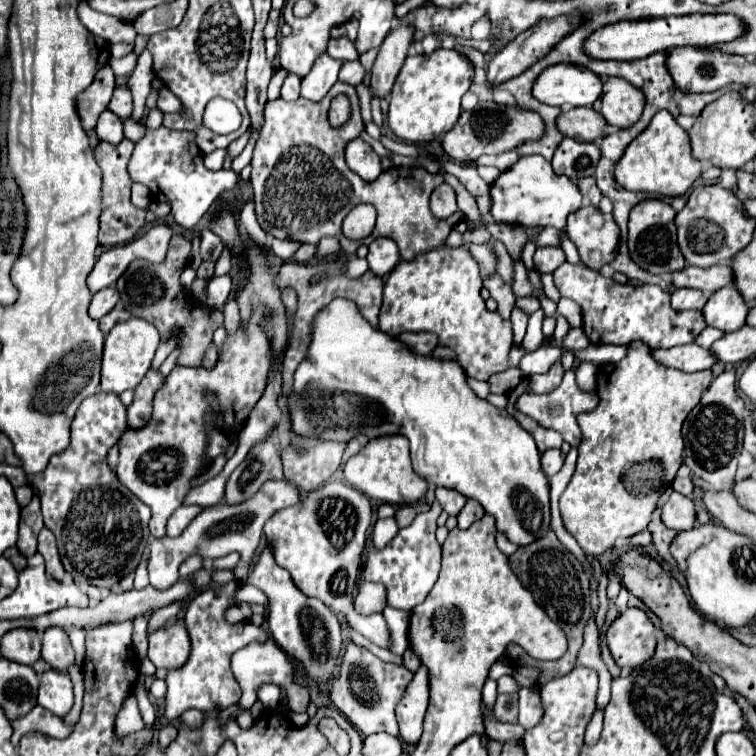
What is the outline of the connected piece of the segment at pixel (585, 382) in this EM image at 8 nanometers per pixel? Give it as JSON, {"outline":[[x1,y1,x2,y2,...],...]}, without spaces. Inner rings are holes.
{"outline":[[580,363,576,367,576,383,582,391,596,391,596,365,592,363]]}

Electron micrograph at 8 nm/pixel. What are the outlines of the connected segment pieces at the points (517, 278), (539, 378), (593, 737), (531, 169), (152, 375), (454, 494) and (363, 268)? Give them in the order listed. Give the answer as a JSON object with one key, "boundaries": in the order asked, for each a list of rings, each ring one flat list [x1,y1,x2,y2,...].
{"boundaries":[[[514,263,516,267,516,273,514,273,514,285,512,285,512,290,516,298,527,297,533,295,533,287,526,275,526,267,524,263]],[[556,363,546,375,532,375,532,377,524,377,520,381,518,387,514,387,510,393,508,393,508,401,516,401,518,395,522,393,552,393,554,387,560,385,564,377,564,369,560,363]],[[596,709,594,715,592,715,592,719,590,719,590,723,588,723,588,727,586,727,586,743,588,745,596,743,598,737,600,737,600,731,602,731,602,715,604,715,604,711,602,709]],[[540,155,520,157,508,171,504,171,490,187,492,217,496,223,516,223,524,227,566,227,566,217,582,205,578,187,552,171,552,165]],[[150,369,150,373,144,375,144,379,140,381,140,385,136,387,134,401,128,407,128,427,138,429,144,423,148,423,148,417,152,413,152,397,154,397,156,389,162,383,164,383,164,377,156,369]],[[438,487,436,489,436,501,442,505,442,509,448,515,458,515,460,509,464,507,464,503,466,503,466,497,460,495,458,491,452,491,452,489,446,489,446,487]],[[354,257,354,259,350,259,350,261,346,263,346,275,352,277,352,279,362,277,366,271,368,271,368,261,366,261,366,259]]]}

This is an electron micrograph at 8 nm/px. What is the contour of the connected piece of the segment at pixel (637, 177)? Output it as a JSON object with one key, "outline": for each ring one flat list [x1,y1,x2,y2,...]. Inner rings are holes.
{"outline":[[660,111,652,117,650,125,630,143,614,169,614,179,628,191,658,193,664,197,684,195,692,183,700,177,702,165,692,159,688,133,674,121,668,111]]}

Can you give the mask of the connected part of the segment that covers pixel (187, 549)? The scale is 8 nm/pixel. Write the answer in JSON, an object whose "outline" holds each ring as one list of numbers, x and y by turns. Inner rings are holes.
{"outline":[[272,481,272,483,264,483,264,487,260,487,260,491,248,501,248,503,240,503,240,505,224,505,218,503,214,507,204,509,188,527,182,535,178,537,160,537,154,539,148,547,148,577,150,577,150,585,154,589,168,589,170,585,174,585,178,581,178,567,180,563,190,557,190,555,200,555,200,557,224,557,232,551,238,551,242,555,242,561,237,565,237,571,234,571,235,581,246,584,246,575,250,571,250,561,252,555,256,551,256,547,260,545,262,535,260,527,274,515,274,511,284,509,284,507,292,507,299,502,300,494,298,490,292,486,288,481],[226,537,228,537,228,545,232,551,226,551]]}

